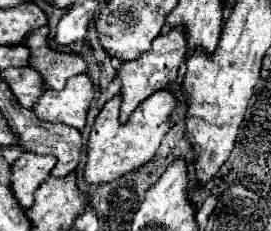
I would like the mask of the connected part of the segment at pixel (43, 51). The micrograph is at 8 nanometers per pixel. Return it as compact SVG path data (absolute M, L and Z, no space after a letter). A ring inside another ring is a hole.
M43 26L25 38L23 44L29 48L29 64L27 66L41 74L47 88L61 90L61 88L65 88L65 82L71 76L83 74L87 70L87 64L77 54L63 54L63 52L49 48L47 34L49 34L49 28Z

